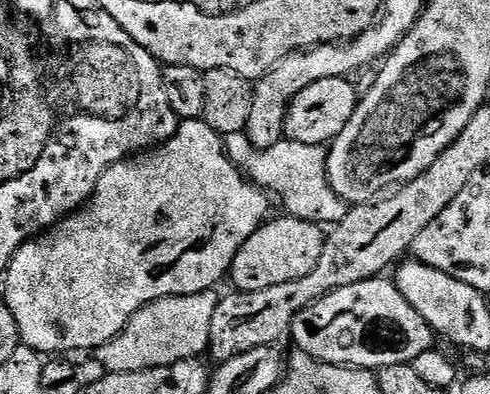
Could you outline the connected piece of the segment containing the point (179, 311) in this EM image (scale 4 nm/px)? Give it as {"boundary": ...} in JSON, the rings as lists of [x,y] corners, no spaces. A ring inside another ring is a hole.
{"boundary":[[[216,288],[204,289],[186,297],[164,297],[144,305],[130,319],[125,330],[96,350],[95,357],[105,373],[130,373],[151,367],[179,363],[188,357],[201,357],[208,350],[211,321],[219,300]]]}

